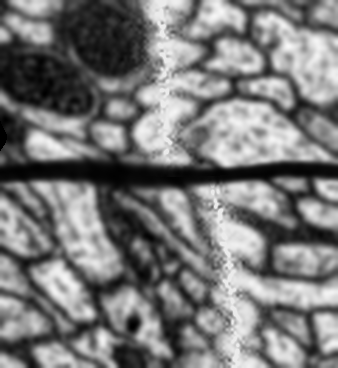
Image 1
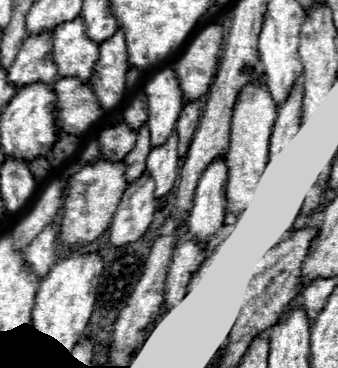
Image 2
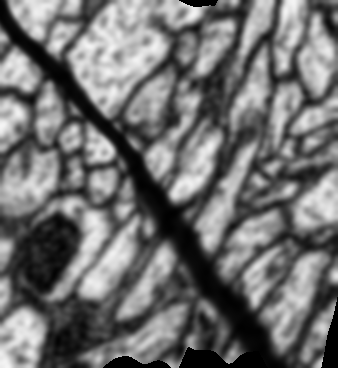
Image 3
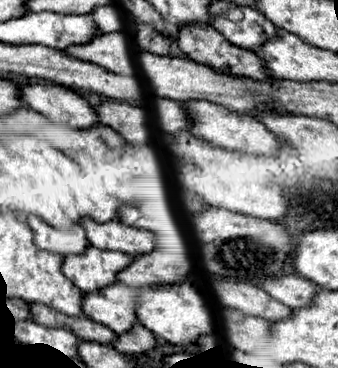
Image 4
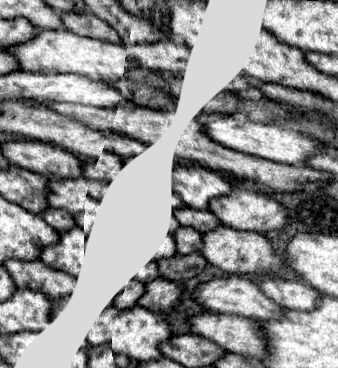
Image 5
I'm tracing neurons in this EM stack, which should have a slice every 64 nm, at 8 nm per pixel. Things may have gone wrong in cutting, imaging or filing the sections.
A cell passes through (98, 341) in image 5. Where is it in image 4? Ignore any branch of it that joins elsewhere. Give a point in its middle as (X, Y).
(161, 268)

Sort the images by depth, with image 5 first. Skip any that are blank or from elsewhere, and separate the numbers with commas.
5, 2, 4, 3, 1

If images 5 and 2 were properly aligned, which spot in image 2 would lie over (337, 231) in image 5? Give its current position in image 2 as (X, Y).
(105, 284)

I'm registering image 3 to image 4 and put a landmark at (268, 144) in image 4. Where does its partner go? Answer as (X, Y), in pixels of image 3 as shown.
(173, 289)

